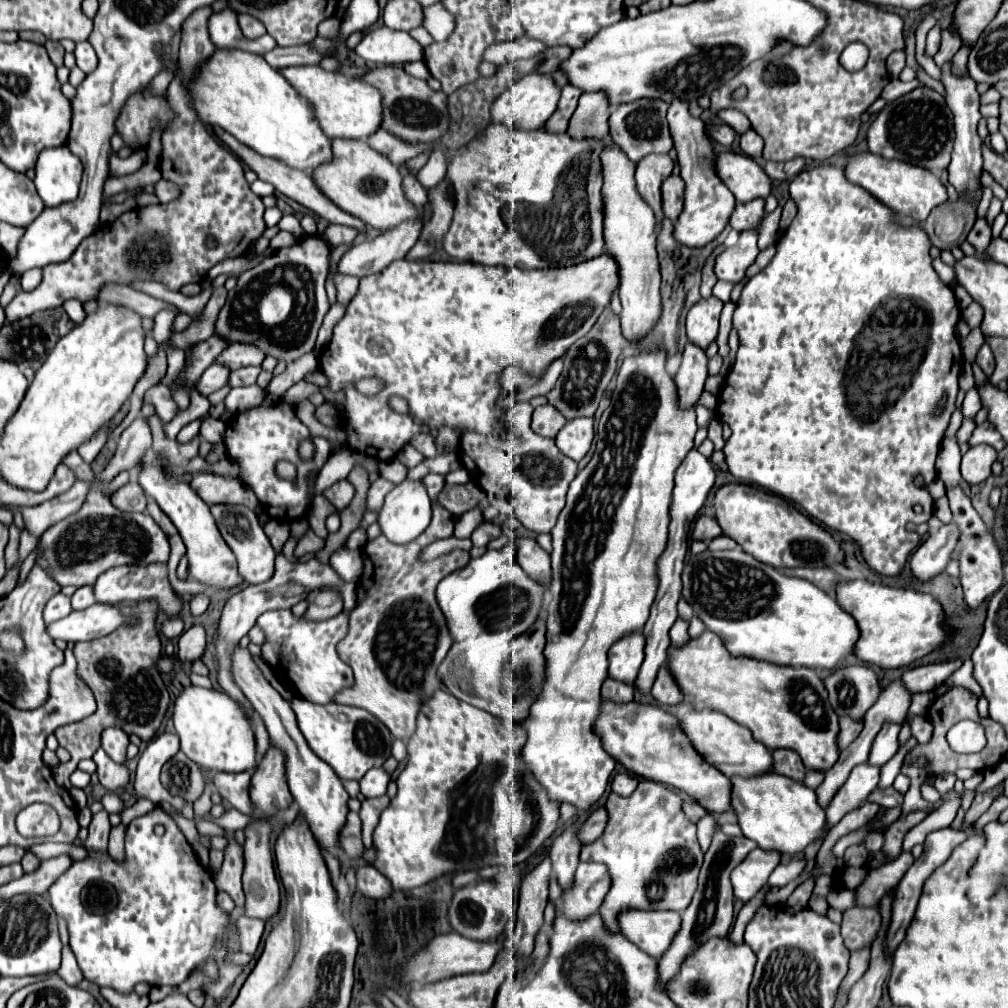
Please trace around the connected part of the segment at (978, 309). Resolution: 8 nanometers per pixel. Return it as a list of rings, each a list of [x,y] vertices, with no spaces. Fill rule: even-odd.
[[[972,302],[968,308],[962,310],[962,318],[968,322],[970,328],[980,326],[980,322],[982,322],[982,306],[978,302]]]

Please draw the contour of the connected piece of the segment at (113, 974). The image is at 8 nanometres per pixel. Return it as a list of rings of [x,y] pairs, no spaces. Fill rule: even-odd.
[[[154,808],[150,814],[134,818],[128,824],[124,848],[126,858],[122,862],[114,860],[108,852],[88,850],[88,856],[80,862],[74,862],[48,890],[54,912],[66,920],[70,932],[70,948],[76,954],[84,978],[98,986],[108,986],[120,994],[130,994],[138,982],[146,982],[150,986],[178,986],[196,970],[200,970],[208,960],[216,960],[218,978],[206,986],[206,996],[220,1000],[240,976],[242,966],[228,960],[232,952],[240,952],[240,938],[236,920],[232,920],[230,914],[216,902],[216,886],[212,882],[212,876],[198,864],[196,854],[192,852],[174,820],[160,808]],[[90,880],[104,880],[114,884],[120,898],[118,911],[114,908],[99,918],[82,908],[80,890]]]

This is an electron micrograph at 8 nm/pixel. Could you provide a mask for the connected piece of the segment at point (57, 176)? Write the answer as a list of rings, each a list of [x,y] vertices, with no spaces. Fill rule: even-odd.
[[[66,146],[46,148],[40,152],[34,184],[44,204],[58,206],[62,202],[76,200],[82,170],[84,166],[80,158],[72,152],[66,152]]]

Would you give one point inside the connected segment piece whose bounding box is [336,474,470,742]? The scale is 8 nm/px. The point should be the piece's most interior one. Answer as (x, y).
(398, 637)

